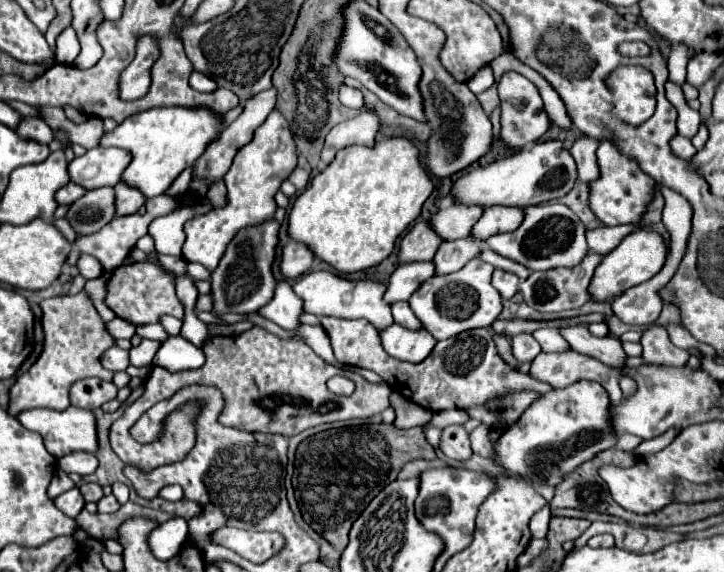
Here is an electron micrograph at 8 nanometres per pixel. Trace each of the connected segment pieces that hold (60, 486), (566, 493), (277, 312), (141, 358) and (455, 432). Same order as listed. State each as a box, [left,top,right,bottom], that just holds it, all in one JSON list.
[[49,472,75,500],[549,448,643,524],[257,280,321,330],[131,340,161,368],[439,424,473,460]]

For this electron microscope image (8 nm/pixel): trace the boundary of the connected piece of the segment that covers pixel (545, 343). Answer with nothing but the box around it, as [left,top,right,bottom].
[533,328,571,352]

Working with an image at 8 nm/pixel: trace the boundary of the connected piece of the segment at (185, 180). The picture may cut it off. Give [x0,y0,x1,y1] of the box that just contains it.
[167,166,193,196]

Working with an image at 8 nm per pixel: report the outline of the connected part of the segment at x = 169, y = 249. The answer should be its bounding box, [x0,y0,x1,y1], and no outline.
[149,200,211,256]

